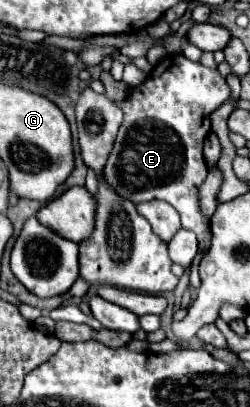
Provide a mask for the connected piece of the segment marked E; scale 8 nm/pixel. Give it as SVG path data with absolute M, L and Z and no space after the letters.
M168 54L156 64L152 74L132 90L130 98L118 102L124 110L124 122L102 170L104 184L134 204L154 198L172 204L182 216L182 228L198 236L198 252L202 256L208 252L212 240L210 218L204 216L198 200L198 188L208 174L202 144L210 132L208 114L228 98L230 86L218 70L196 64L184 54Z

